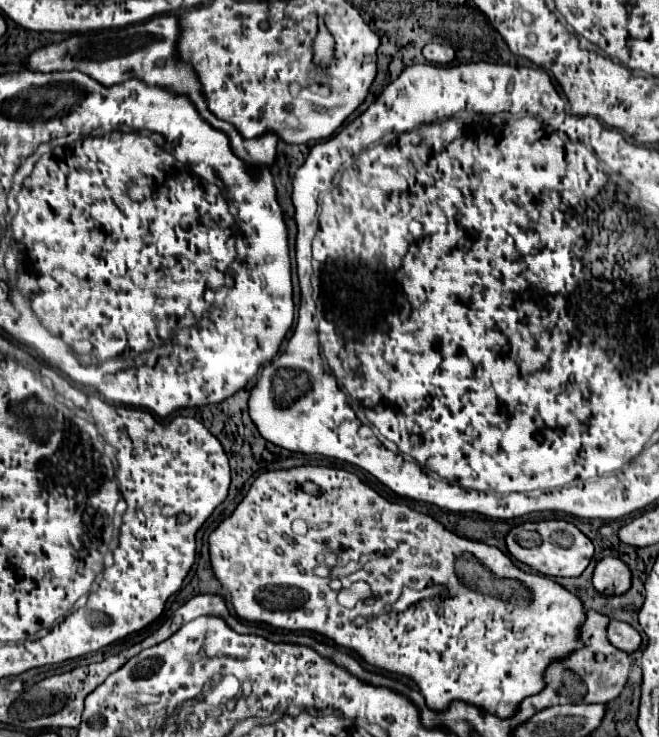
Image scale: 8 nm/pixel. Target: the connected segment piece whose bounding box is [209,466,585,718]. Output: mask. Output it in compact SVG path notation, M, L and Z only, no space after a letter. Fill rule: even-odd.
M299 466L299 468L291 468L291 470L273 470L273 472L261 474L253 482L251 490L241 500L241 504L235 508L235 512L227 520L223 520L219 524L219 528L209 536L209 552L211 552L213 570L215 570L217 578L219 578L219 582L229 590L231 604L233 604L233 608L235 608L235 612L237 612L237 616L241 620L265 622L265 624L271 624L273 628L283 628L283 630L311 630L311 632L323 634L323 636L331 638L335 644L355 650L361 658L365 658L365 662L369 662L375 668L387 670L391 674L403 674L403 676L413 678L417 682L421 694L425 696L427 706L433 708L433 710L445 710L449 706L449 702L465 700L469 704L481 706L483 710L493 710L493 714L497 714L499 718L509 718L509 714L513 714L513 706L517 706L517 702L521 702L521 698L533 696L533 694L537 694L537 690L541 690L541 686L545 686L543 672L551 664L551 658L563 658L565 654L569 654L569 650L577 648L577 626L581 626L581 618L585 616L581 600L575 594L571 594L569 590L565 590L563 586L559 586L557 582L553 582L551 578L545 578L545 576L541 576L537 572L525 572L525 570L517 568L507 554L499 552L499 548L487 546L483 542L473 542L473 540L461 538L461 536L445 530L439 522L435 522L427 514L415 512L415 510L411 510L405 504L387 502L383 496L379 496L375 490L371 490L367 484L363 484L355 474L351 474L347 470L339 470L339 468ZM305 482L311 482L311 484L319 486L321 494L319 496L309 496L305 490L301 490L301 486ZM295 520L305 522L305 526L307 526L305 534L297 534L293 530L293 522ZM389 540L393 540L397 544L397 548L393 552L389 552L389 548L387 548ZM361 556L371 556L371 560L367 560L365 568L357 574L357 580L363 580L363 582L369 584L371 596L369 596L369 600L359 600L355 610L345 612L345 608L339 608L337 596L329 596L329 594L321 596L323 594L323 578L313 574L313 570L317 566L333 568L333 566L339 566L339 564L345 564L345 562L351 562L351 560L361 560ZM431 582L445 586L449 590L449 596L443 598L443 600L423 600L423 602L407 608L401 614L385 614L383 606L385 604L393 604L399 598L403 588L423 590Z

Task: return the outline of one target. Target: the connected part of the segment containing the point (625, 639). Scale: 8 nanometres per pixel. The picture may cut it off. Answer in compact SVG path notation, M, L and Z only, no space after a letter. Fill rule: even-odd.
M619 620L609 622L607 638L615 648L619 648L627 654L635 652L641 646L641 634L633 626L629 626L627 622L619 622Z

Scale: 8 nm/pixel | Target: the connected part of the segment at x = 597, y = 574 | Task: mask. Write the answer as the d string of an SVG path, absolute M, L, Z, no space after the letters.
M603 558L593 570L593 586L601 594L623 594L631 588L631 572L619 558Z

